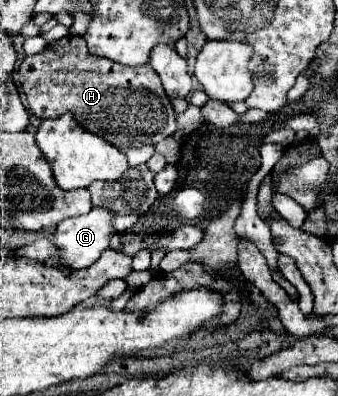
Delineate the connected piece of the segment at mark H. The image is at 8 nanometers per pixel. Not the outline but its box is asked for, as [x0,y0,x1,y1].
[19,35,177,151]

